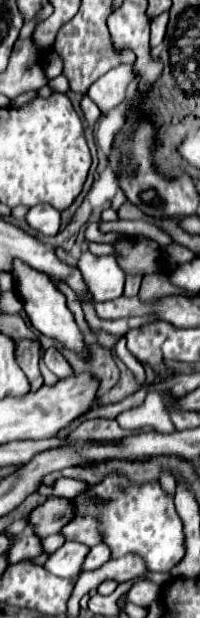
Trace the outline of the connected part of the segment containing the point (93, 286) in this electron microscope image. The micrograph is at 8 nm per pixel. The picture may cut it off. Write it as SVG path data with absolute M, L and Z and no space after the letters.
M84 252L78 270L86 280L94 302L108 302L122 296L124 270L116 264L114 256L94 256Z

